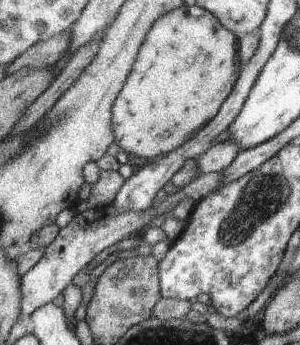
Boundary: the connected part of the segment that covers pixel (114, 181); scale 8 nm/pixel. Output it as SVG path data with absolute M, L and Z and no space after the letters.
M100 170L97 181L91 186L88 198L79 200L73 211L77 213L89 208L109 206L123 182L124 179L117 170Z

